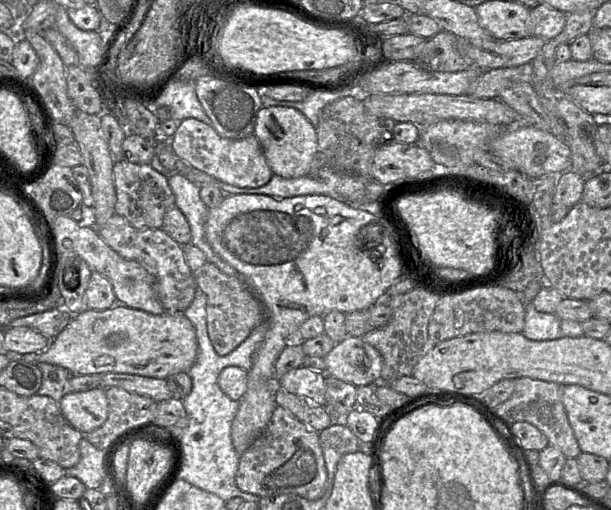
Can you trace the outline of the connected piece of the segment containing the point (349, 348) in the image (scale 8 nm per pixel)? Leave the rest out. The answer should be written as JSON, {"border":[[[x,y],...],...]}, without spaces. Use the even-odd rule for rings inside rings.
{"border":[[[347,335],[323,358],[326,375],[355,386],[375,385],[380,382],[382,356],[375,347],[363,341],[361,337]]]}

